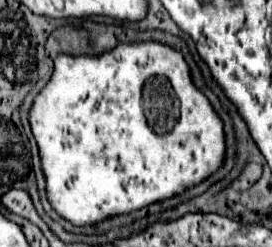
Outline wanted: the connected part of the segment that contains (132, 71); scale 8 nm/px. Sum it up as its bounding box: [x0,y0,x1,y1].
[29,41,225,225]

